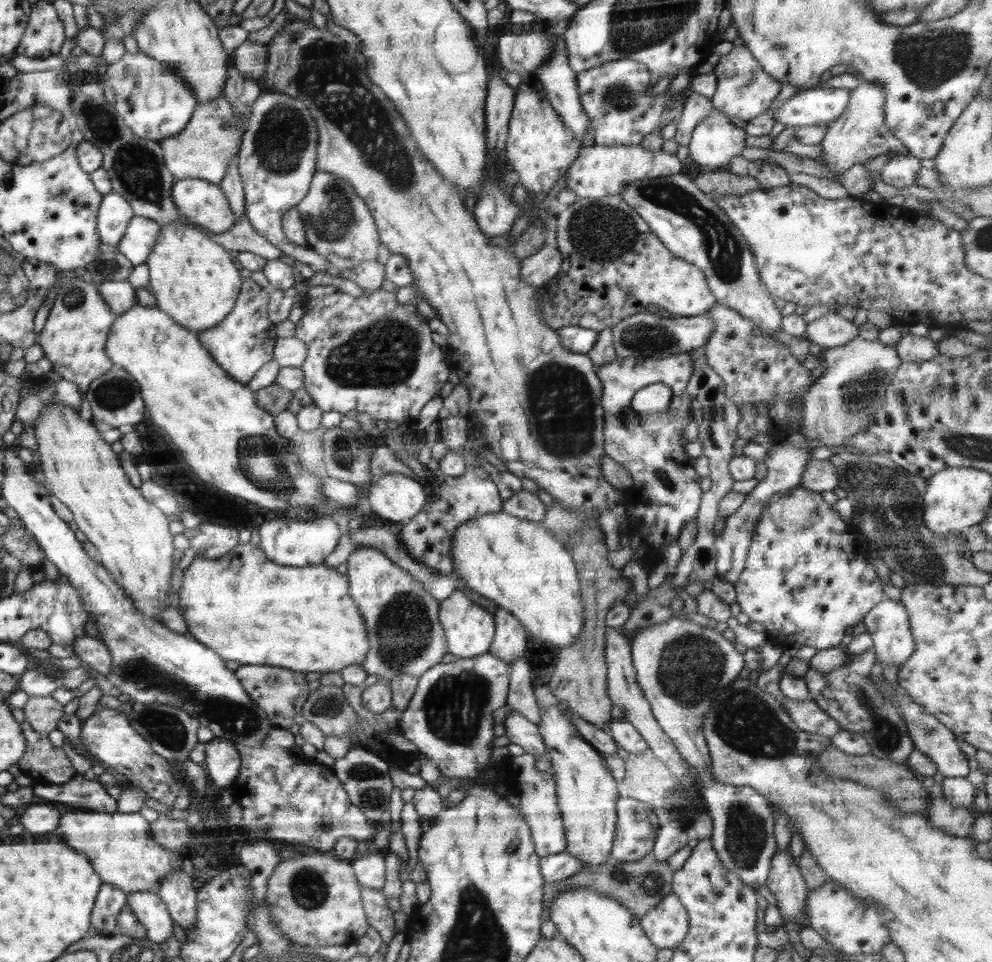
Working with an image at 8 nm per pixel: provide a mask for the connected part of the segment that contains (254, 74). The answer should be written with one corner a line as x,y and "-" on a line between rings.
245,40
234,50
234,69
242,77
257,81
265,72
268,63
268,46
259,41

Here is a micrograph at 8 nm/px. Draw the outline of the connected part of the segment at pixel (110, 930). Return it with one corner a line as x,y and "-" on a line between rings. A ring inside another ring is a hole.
104,883
96,899
96,916
91,916
92,924
98,935
118,934
117,918
127,904
127,895
112,884

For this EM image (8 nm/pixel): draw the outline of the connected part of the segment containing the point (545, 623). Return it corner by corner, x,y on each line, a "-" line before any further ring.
503,510
496,512
496,514
482,514
482,516
476,516
472,520
466,520
464,524
460,524
454,532
454,536
451,539
451,553
452,559
454,559
454,570
452,574
457,574
457,580
464,581
466,587
472,589
472,591
478,592
478,594
495,600
499,607
510,612
527,630
528,635
533,638
540,638
547,647
552,649
561,650
574,644
578,640
580,632
582,632
582,626
584,625
584,611
582,608
582,597
580,594
580,581
578,580
578,573
576,565
572,555
568,552
568,549
564,547
564,544
550,531
546,530
539,522
534,522
512,514
506,514

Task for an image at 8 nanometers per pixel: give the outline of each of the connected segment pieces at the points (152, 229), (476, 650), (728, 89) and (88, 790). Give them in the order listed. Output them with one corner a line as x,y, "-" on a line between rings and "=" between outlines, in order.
135,216
122,242
117,244
118,250
133,266
146,263
155,248
160,227
161,225
150,217
=
456,589
446,599
440,601
439,620
445,632
450,654
463,659
489,652
496,628
493,616
480,605
474,604
464,592
=
746,45
735,46
726,56
721,56
713,73
718,77
718,86
710,98
713,106
727,115
739,116
745,121
769,110
770,104
782,90
782,83
764,72
=
77,774
62,784
40,784
33,786
37,801
47,802
57,807
68,804
74,810
114,813
118,806
116,800
106,791
100,781
86,780

